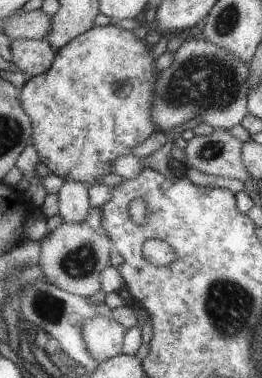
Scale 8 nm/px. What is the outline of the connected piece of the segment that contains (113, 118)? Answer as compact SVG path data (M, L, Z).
M115 24L94 26L56 50L56 61L48 72L32 76L29 81L25 82L21 88L20 100L23 102L24 109L28 112L29 117L32 118L34 126L32 135L33 145L38 152L39 161L47 165L49 171L51 171L50 173L59 175L64 181L83 183L89 190L93 185L98 184L98 178L113 173L113 168L116 167L116 161L119 160L120 157L134 153L138 144L145 141L151 133L158 131L158 126L153 118L153 108L156 103L156 91L154 88L156 87L157 80L160 79L160 72L157 71L155 67L155 61L157 59L154 59L154 57L150 55L154 41L152 37L141 39L137 37L133 31L121 29Z

